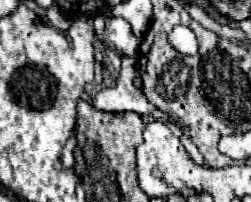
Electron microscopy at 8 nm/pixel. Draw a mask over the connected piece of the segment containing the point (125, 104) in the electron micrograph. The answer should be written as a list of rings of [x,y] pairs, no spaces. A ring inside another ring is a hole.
[[[124,58],[124,68],[120,70],[116,86],[100,90],[92,98],[92,106],[102,112],[112,114],[124,114],[124,112],[136,112],[139,115],[152,115],[156,107],[146,98],[140,90],[134,88],[132,80],[136,76],[138,62],[134,58]]]

